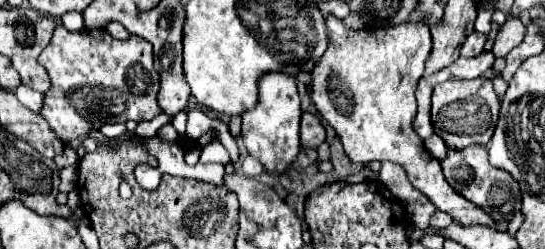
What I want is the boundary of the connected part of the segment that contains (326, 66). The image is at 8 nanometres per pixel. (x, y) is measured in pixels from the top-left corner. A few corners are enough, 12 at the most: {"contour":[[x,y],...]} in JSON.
{"contour":[[327,16],[311,100],[351,162],[389,160],[465,226],[507,230],[449,186],[413,130],[425,20]]}

